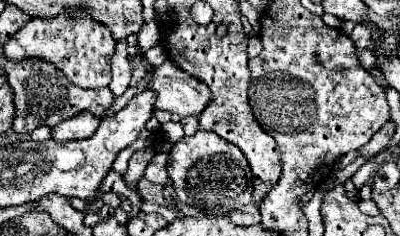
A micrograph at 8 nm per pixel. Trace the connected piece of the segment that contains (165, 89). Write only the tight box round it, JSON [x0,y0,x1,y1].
[149,59,213,117]

